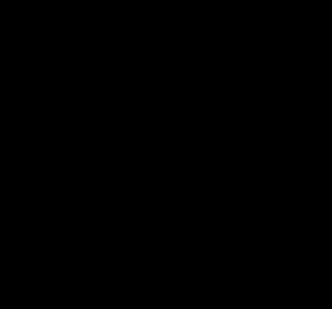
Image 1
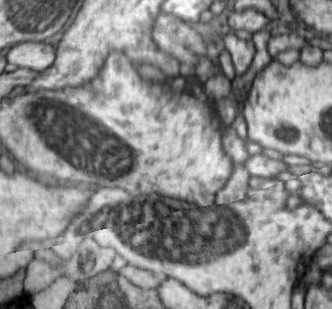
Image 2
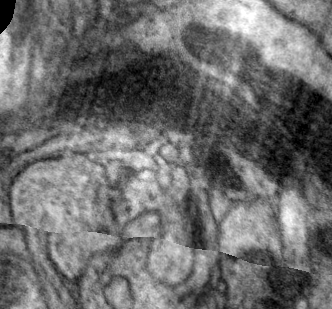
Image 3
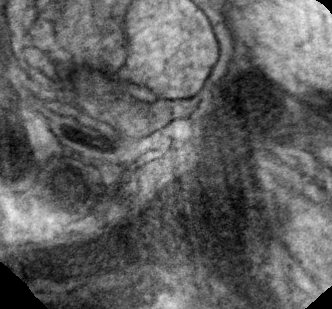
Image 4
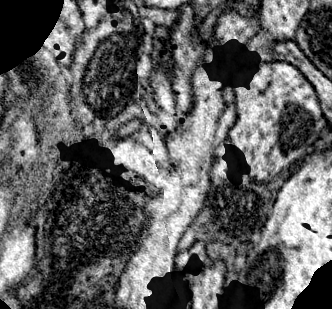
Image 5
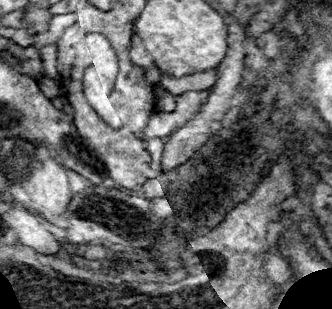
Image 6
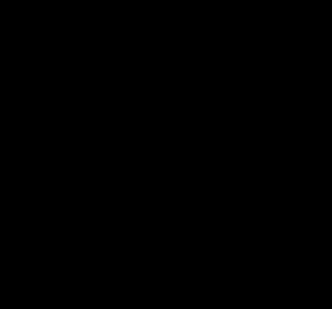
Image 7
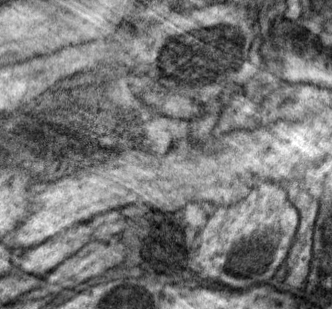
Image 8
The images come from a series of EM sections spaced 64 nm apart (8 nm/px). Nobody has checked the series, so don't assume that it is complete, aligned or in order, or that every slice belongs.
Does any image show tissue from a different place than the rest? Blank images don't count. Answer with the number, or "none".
2

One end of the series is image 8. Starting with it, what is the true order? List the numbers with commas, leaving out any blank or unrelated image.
8, 5, 4, 3, 6

